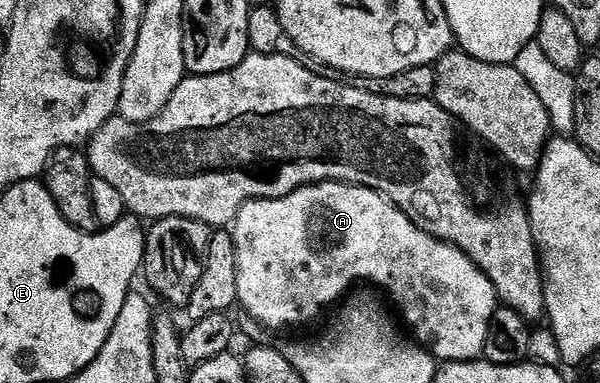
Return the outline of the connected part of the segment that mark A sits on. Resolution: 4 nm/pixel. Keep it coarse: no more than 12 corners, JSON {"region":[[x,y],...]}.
{"region":[[372,188],[237,214],[237,294],[311,324],[362,280],[436,361],[482,357],[493,282]]}

